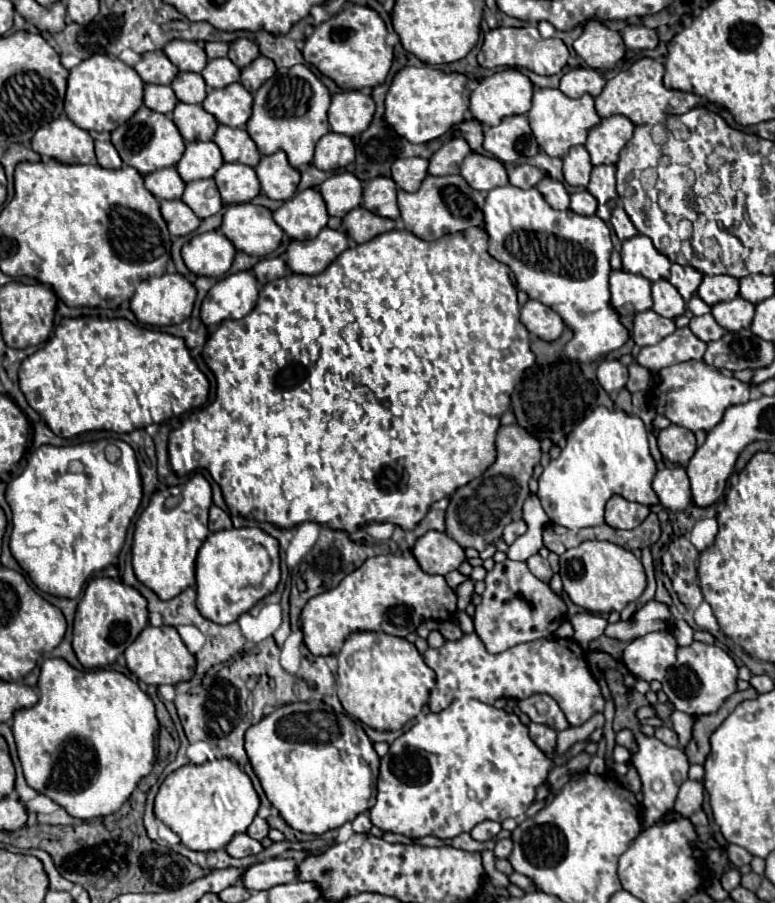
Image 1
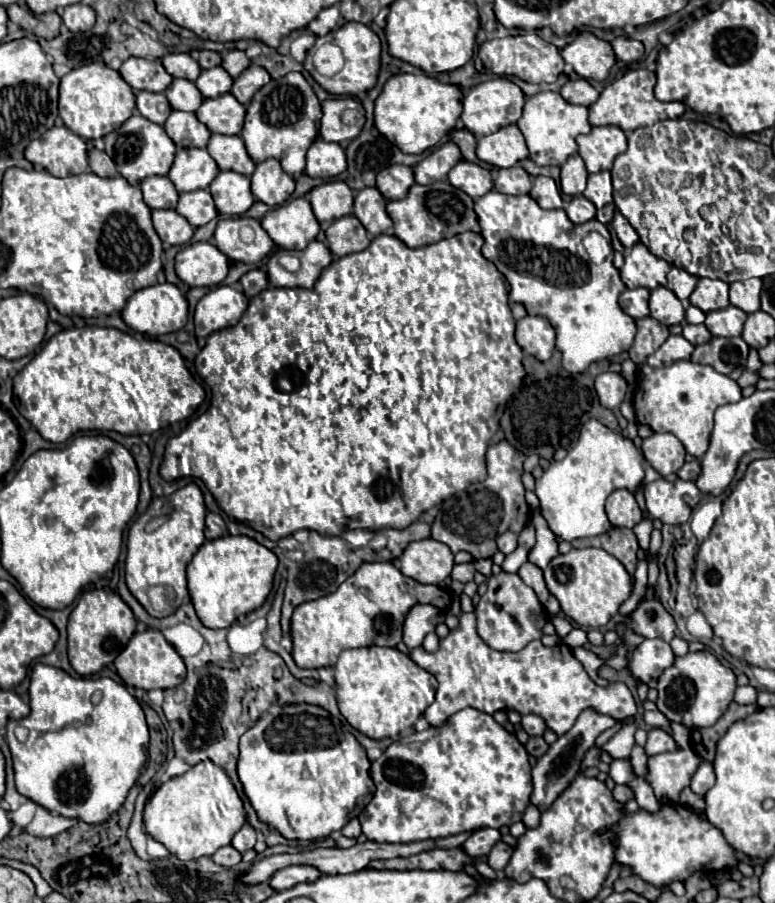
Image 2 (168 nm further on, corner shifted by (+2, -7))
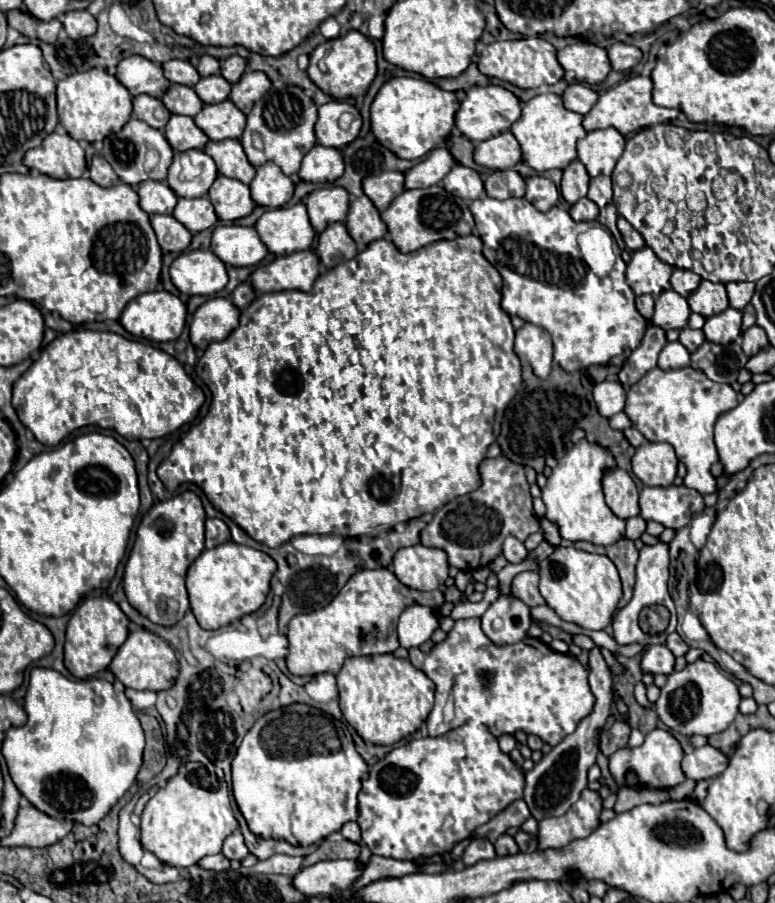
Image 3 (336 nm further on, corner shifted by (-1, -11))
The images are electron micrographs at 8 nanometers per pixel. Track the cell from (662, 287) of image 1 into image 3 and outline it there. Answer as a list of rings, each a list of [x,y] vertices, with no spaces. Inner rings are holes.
[[[666,290],[656,298],[656,310],[652,316],[652,322],[656,326],[664,330],[670,330],[670,328],[680,330],[688,324],[688,316],[690,316],[688,302],[678,292]]]

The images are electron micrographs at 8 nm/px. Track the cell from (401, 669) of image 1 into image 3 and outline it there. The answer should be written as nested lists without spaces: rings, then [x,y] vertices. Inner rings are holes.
[[[392,654],[348,658],[336,674],[340,708],[346,722],[364,742],[392,746],[414,734],[428,718],[434,704],[434,682],[408,660]]]

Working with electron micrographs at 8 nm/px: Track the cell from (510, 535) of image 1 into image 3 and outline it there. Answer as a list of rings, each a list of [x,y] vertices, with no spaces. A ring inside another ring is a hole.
[[[508,536],[506,540],[504,540],[504,558],[508,560],[508,562],[512,562],[512,564],[516,564],[516,562],[522,562],[524,558],[526,558],[526,554],[528,554],[528,550],[524,548],[524,544],[520,542],[520,540],[516,540],[514,536]]]

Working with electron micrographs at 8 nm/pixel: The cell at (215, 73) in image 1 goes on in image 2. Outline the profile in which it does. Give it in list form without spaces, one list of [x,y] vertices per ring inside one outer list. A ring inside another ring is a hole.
[[[217,66],[217,68],[203,70],[201,76],[195,80],[195,84],[205,98],[217,98],[231,90],[233,78],[221,66]]]

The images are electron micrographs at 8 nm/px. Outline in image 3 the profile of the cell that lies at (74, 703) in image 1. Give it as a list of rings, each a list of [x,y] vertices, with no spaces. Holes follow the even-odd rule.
[[[32,668],[28,692],[24,696],[24,710],[28,714],[28,722],[18,728],[12,726],[2,744],[8,772],[22,796],[36,810],[52,818],[66,818],[86,826],[102,820],[134,784],[142,764],[144,732],[126,694],[116,692],[112,684],[102,678],[68,680],[52,668]]]

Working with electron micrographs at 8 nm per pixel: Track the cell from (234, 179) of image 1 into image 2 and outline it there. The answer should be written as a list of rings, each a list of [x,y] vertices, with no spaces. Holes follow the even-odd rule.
[[[219,172],[217,178],[209,184],[209,192],[217,210],[225,216],[241,216],[255,202],[249,178],[237,172]]]

